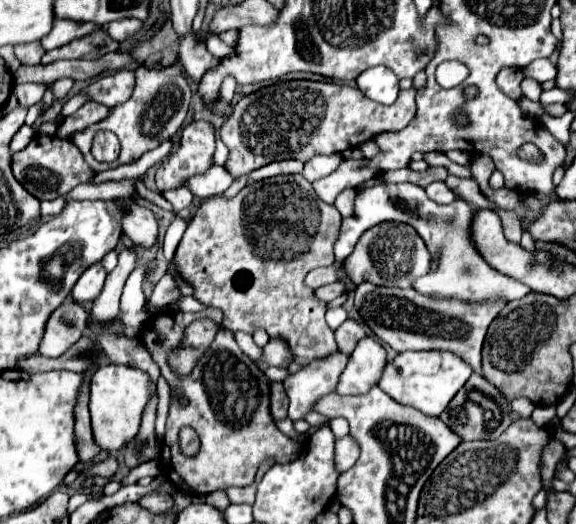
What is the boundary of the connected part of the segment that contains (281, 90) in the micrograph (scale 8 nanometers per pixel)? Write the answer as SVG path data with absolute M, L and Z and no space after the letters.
M286 81L286 83L264 87L248 97L242 97L236 103L230 119L218 129L220 139L228 147L228 161L224 163L224 167L226 171L230 171L230 175L238 177L258 167L264 167L272 161L298 159L304 163L314 155L334 155L344 149L356 149L364 141L374 139L378 133L404 129L416 117L414 93L416 93L414 89L400 91L394 105L382 105L362 95L362 91L358 91L356 87L334 85L324 81Z

